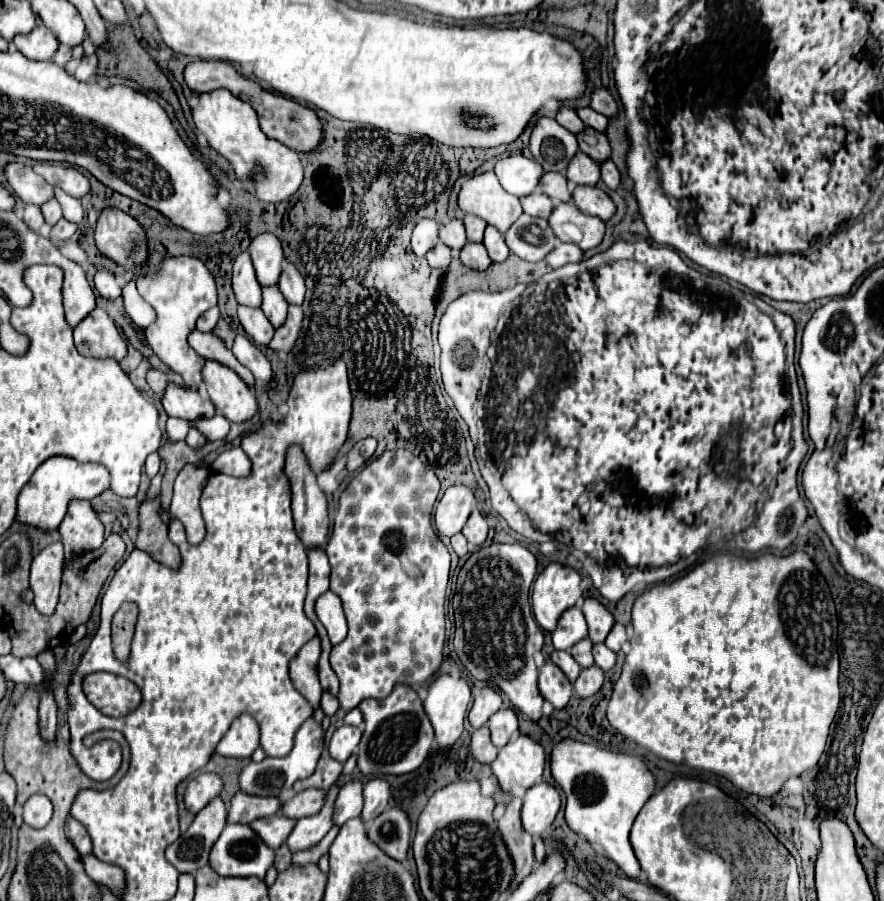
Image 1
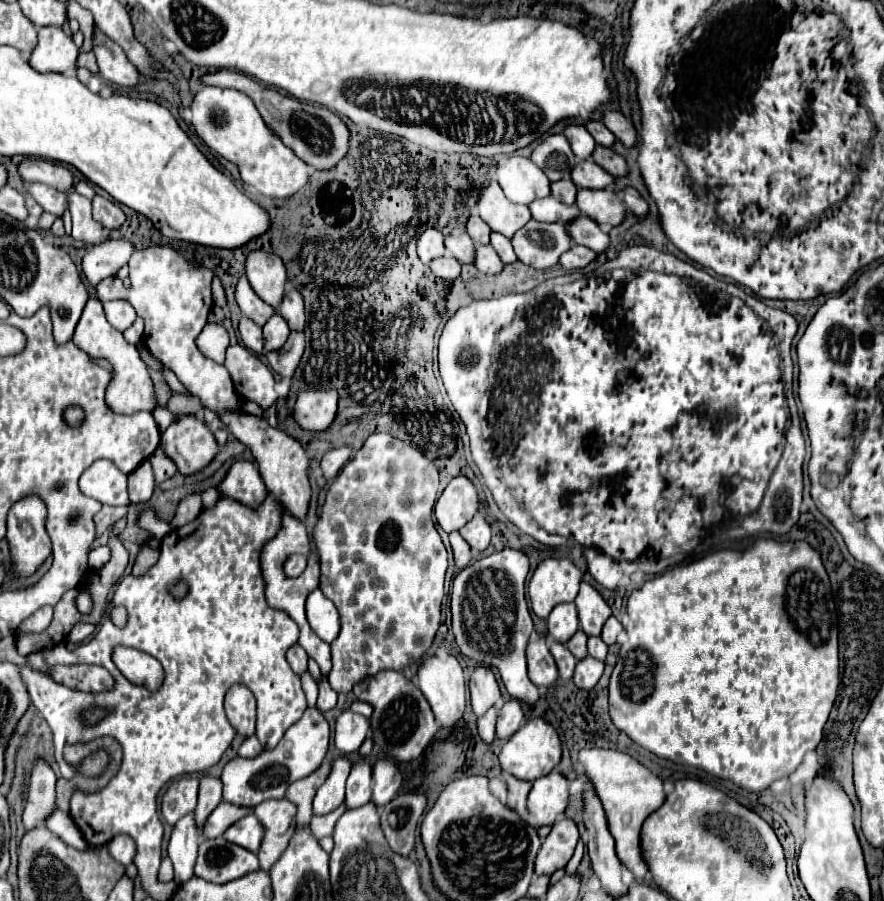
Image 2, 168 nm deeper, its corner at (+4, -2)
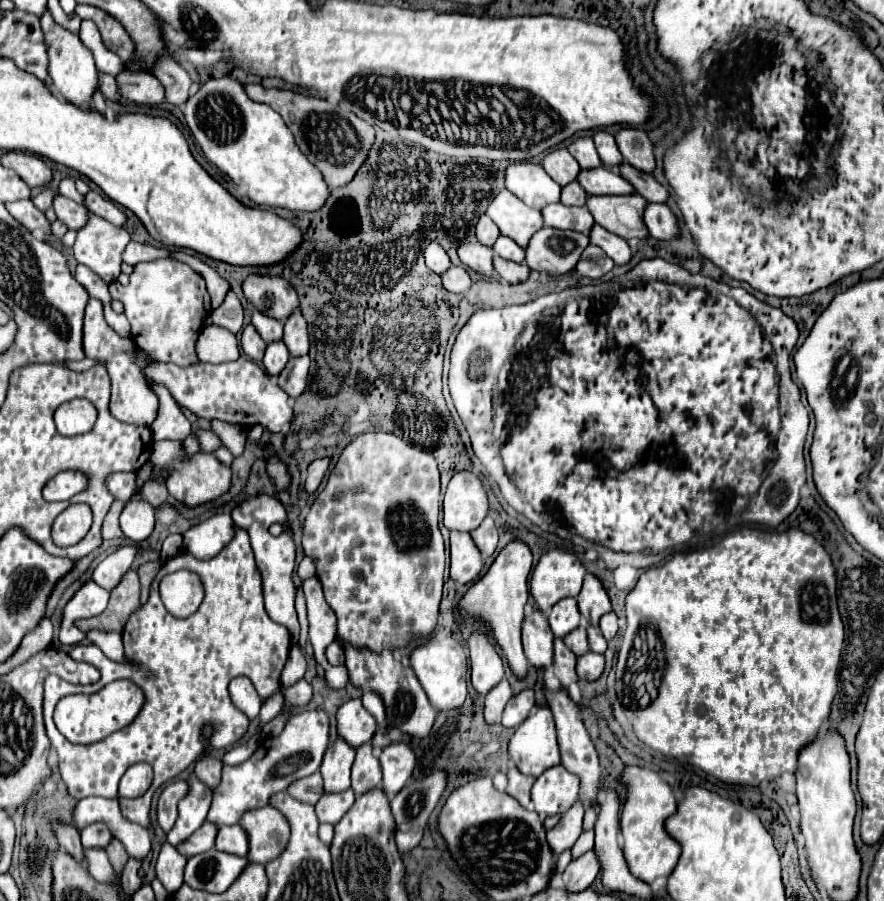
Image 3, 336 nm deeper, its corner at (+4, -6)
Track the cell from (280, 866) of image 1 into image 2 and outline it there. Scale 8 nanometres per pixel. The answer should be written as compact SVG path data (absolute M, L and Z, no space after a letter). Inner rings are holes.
M325 761L315 773L311 773L305 779L299 779L289 785L287 789L287 799L297 805L296 830L301 831L309 825L311 821L311 801L315 791L325 783L327 775L331 773L331 763Z

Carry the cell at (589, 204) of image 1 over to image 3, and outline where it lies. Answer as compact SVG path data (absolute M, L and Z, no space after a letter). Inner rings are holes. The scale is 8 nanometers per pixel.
M637 193L623 195L623 197L607 195L607 197L589 197L587 199L587 209L591 211L595 223L599 223L607 231L611 231L623 239L631 239L631 237L647 239L649 237L647 225L643 223L643 207L647 207L647 199L643 199ZM619 207L633 207L633 211L637 211L639 221L633 219L633 223L635 223L633 229L623 223Z

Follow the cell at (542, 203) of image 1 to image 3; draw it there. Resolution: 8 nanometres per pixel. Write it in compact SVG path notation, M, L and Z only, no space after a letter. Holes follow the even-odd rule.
M553 203L543 209L545 225L555 229L573 229L579 233L589 233L593 227L593 215L587 207L567 207L563 203Z

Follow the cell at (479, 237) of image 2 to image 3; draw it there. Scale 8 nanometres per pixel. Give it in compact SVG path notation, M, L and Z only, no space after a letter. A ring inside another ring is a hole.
M483 215L483 217L479 219L479 223L477 223L477 239L479 239L483 245L493 247L493 243L497 241L499 235L501 235L499 227L497 227L487 215Z

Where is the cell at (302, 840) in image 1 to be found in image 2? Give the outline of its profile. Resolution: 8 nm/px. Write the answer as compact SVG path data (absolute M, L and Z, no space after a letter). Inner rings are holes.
M337 757L333 761L331 775L327 777L327 783L323 783L313 799L313 817L323 817L331 811L335 811L343 799L345 799L345 781L351 771L351 763L345 757Z

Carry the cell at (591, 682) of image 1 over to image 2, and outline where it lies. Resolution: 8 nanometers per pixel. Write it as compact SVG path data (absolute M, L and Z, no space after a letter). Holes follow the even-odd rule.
M585 657L581 661L577 661L575 673L573 673L573 683L579 689L593 689L597 685L597 681L603 675L603 663L593 659L593 657Z

